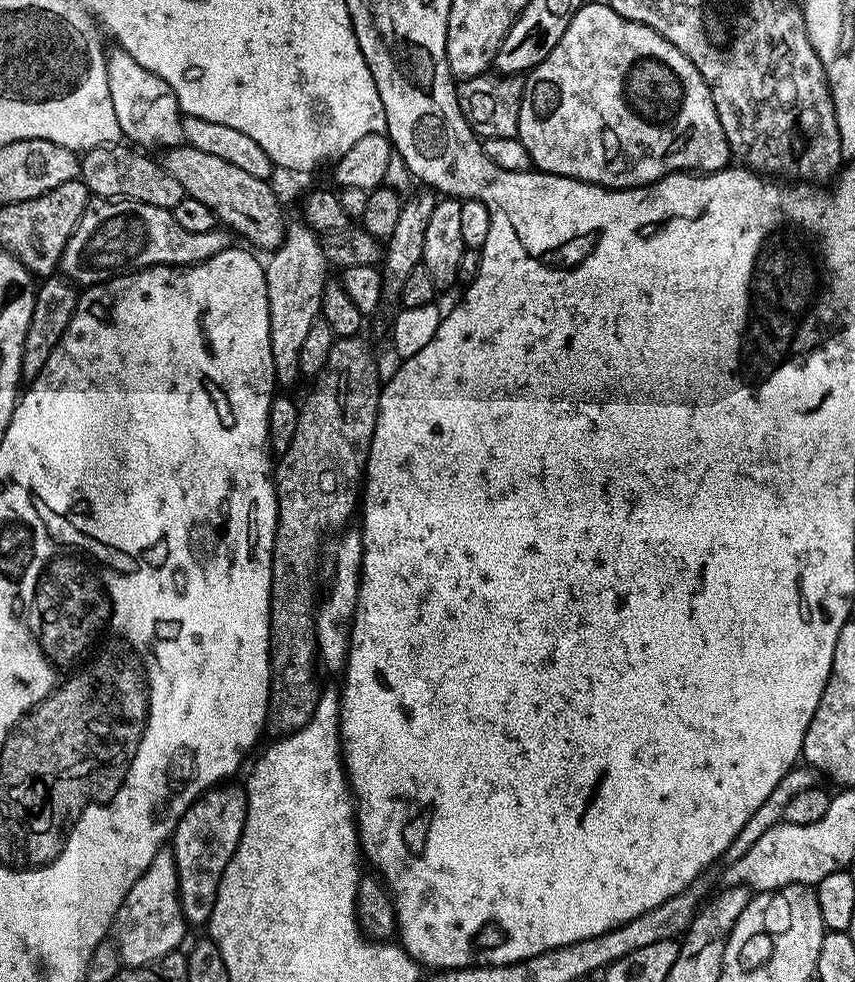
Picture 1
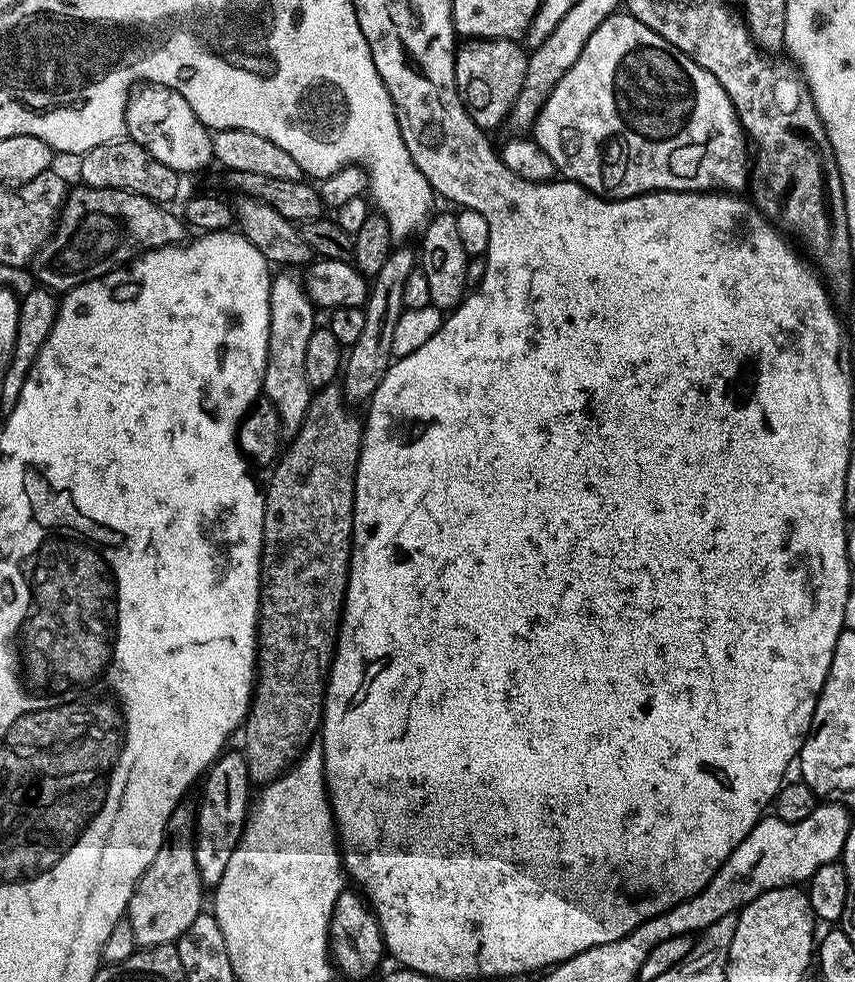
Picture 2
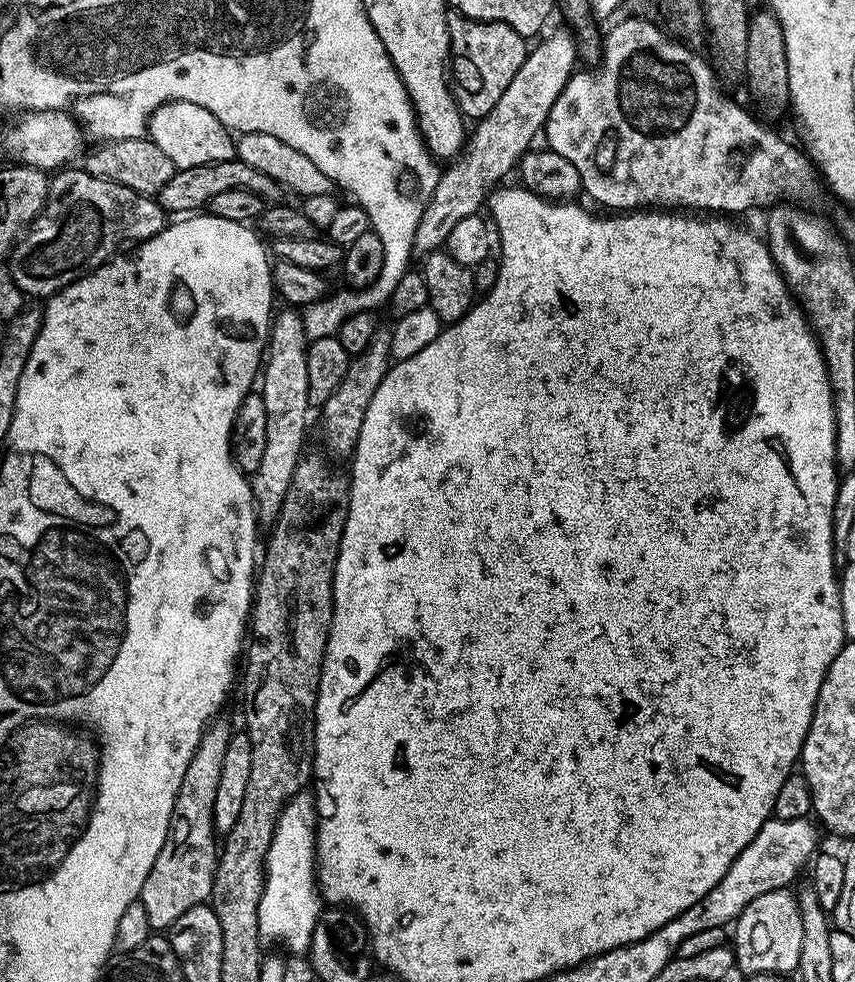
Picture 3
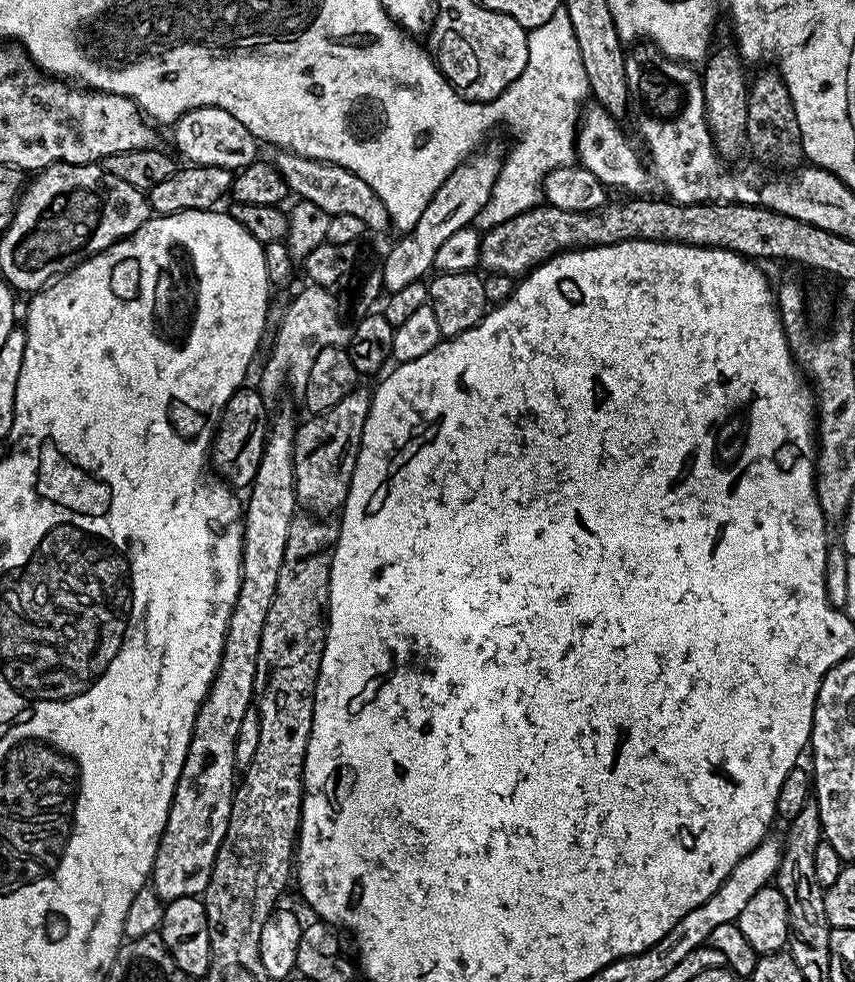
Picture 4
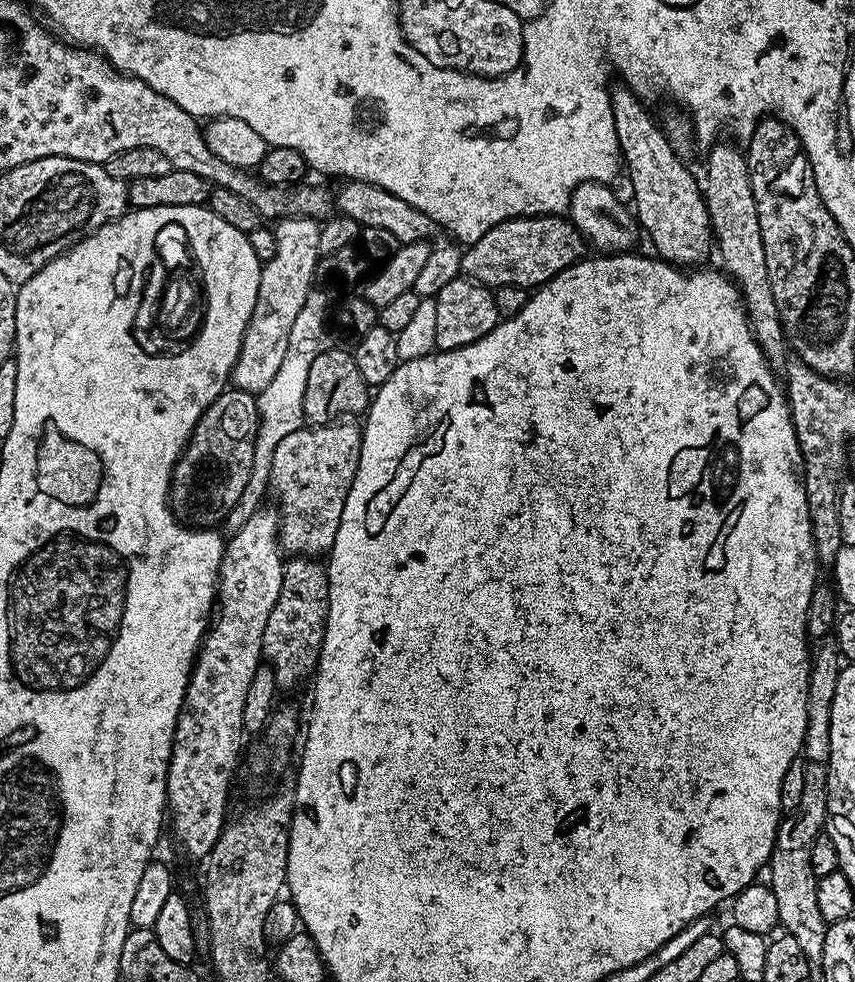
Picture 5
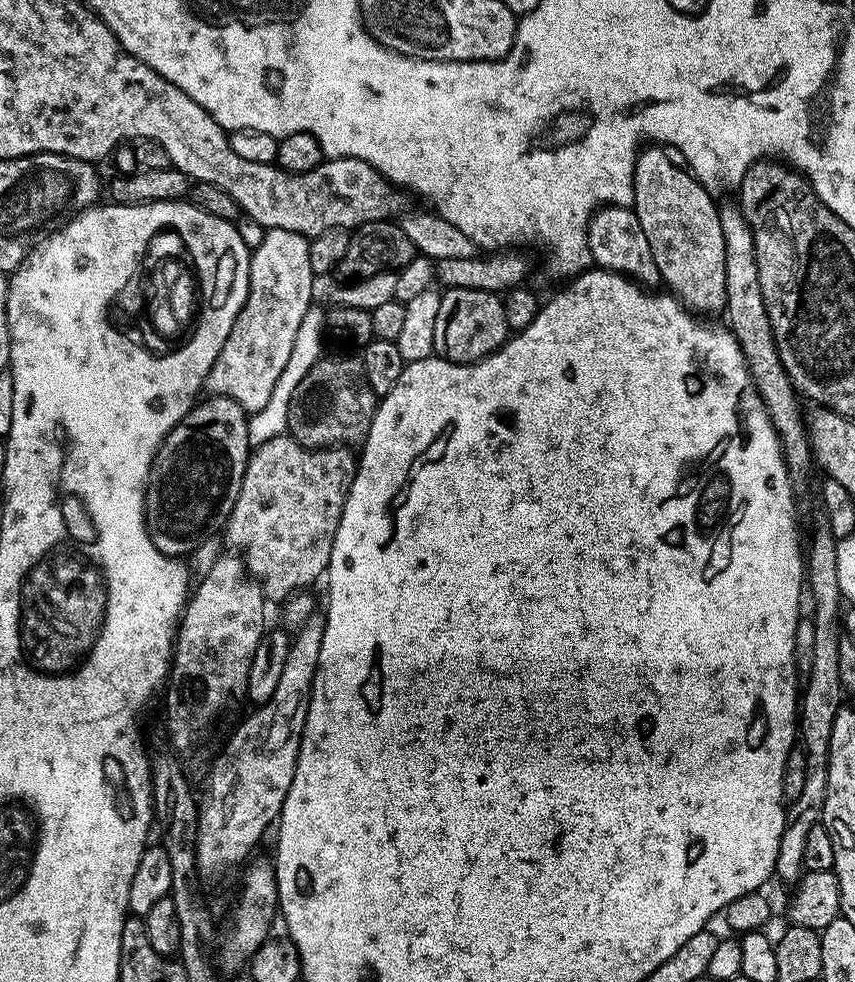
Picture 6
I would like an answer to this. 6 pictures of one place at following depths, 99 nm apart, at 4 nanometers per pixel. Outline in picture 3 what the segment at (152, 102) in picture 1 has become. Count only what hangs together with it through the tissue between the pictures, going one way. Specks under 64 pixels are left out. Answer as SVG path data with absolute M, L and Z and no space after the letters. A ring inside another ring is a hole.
M171 100L158 106L148 119L147 139L154 141L174 162L176 169L190 166L206 166L214 162L231 160L236 154L236 140L233 133L206 106L194 106L194 102Z

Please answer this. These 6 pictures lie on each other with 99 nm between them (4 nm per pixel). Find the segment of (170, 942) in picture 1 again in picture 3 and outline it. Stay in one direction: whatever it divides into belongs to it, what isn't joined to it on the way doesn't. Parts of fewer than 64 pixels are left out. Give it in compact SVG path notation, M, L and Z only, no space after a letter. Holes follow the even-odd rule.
M224 718L209 724L198 742L198 750L194 750L194 758L190 758L190 766L186 766L182 786L178 786L166 842L162 850L158 850L158 858L154 858L150 874L146 874L146 882L142 882L138 901L142 906L146 906L146 914L150 917L150 926L154 930L171 928L174 922L178 922L178 918L182 918L182 914L186 914L186 910L190 910L190 906L203 904L212 895L218 859L214 798L218 795L222 762L233 731L233 725L228 725Z

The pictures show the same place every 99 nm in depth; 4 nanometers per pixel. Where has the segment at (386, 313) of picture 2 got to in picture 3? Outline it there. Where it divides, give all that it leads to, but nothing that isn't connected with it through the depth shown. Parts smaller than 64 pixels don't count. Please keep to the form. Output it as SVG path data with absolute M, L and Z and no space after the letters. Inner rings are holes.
M377 327L376 333L372 335L370 342L365 346L364 353L349 359L348 369L342 377L338 390L334 390L334 394L330 394L330 398L322 406L324 421L320 424L320 432L324 435L325 446L323 445L323 447L329 457L344 456L344 458L348 458L356 451L358 434L362 430L362 421L366 419L370 398L374 398L374 390L378 390L378 386L382 386L382 378L386 378L390 367L391 337L391 327Z

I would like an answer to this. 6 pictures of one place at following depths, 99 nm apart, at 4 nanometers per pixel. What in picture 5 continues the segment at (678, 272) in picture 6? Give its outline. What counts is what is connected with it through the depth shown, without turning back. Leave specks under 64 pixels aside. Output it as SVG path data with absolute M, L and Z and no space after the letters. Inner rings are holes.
M627 86L613 87L612 113L618 134L618 146L623 167L632 183L632 196L636 199L634 215L639 227L648 231L655 255L677 266L696 266L714 248L712 223L704 201L702 184L692 177L692 172L680 161L677 149L668 138L667 131L652 121L644 109L645 101Z

